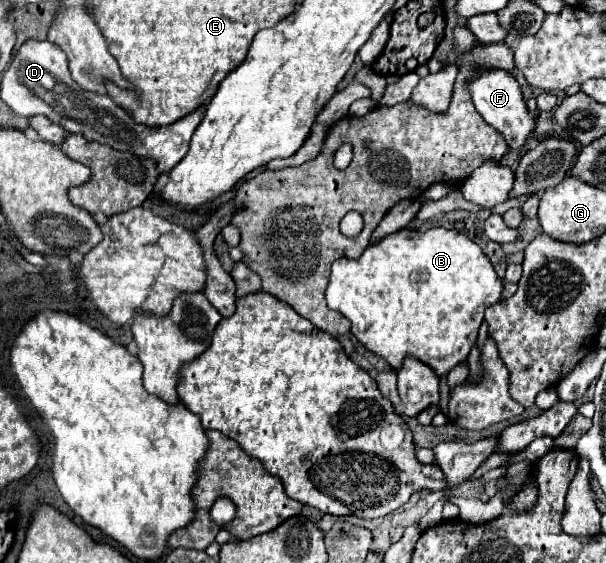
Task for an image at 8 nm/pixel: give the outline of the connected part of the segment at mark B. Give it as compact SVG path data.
M432 228L428 232L398 230L378 244L368 246L358 260L336 260L326 288L326 302L332 310L340 310L350 320L350 332L358 342L384 358L390 368L400 370L406 356L412 356L428 364L434 374L442 378L454 366L468 360L484 320L484 310L502 300L502 288L504 282L498 278L488 256L462 232L448 228Z

